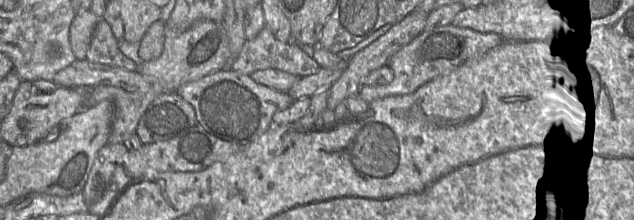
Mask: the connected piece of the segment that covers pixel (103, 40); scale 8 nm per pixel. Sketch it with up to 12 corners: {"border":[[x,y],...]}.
{"border":[[100,18],[86,59],[138,71],[118,47],[108,22]]}

